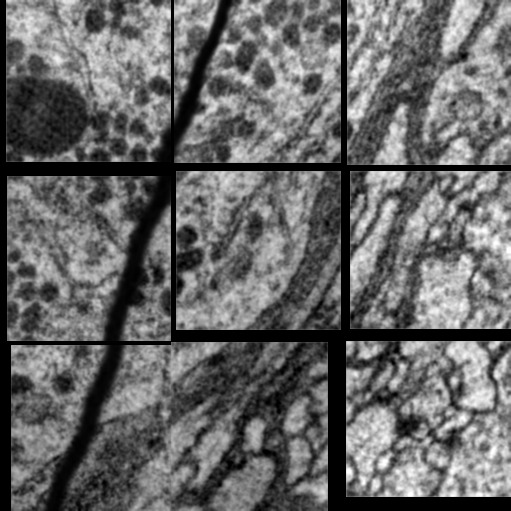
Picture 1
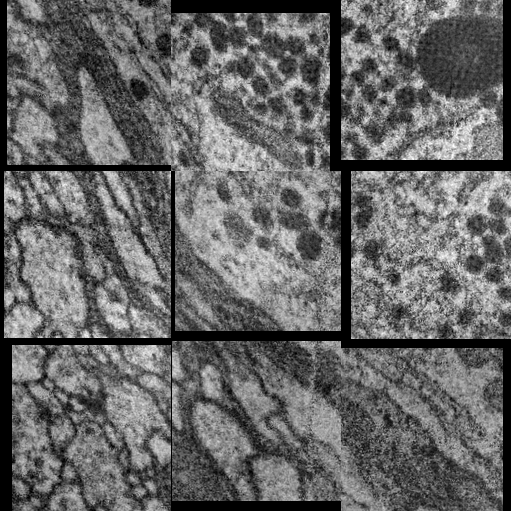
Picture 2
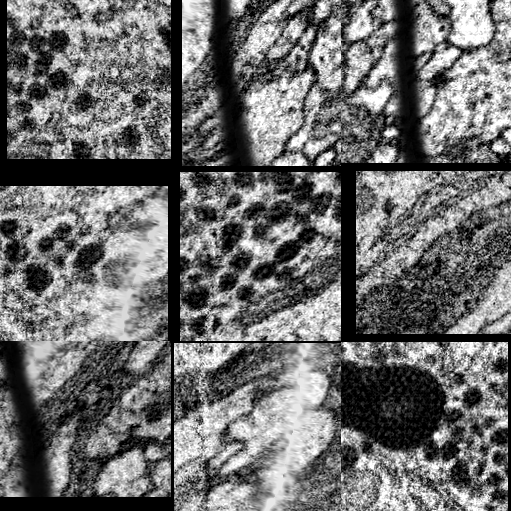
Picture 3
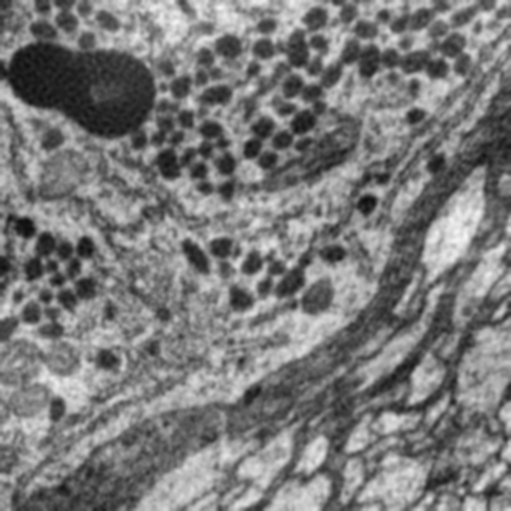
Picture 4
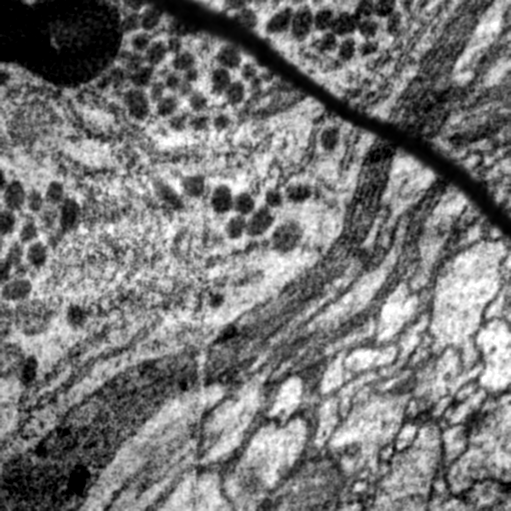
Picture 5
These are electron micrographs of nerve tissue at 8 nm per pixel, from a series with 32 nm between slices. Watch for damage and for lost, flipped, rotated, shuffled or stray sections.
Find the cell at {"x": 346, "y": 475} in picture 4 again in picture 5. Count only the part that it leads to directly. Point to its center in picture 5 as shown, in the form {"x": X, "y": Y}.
{"x": 328, "y": 412}

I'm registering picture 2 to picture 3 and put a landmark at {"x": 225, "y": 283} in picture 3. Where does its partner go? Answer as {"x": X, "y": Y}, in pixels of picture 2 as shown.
{"x": 309, "y": 118}

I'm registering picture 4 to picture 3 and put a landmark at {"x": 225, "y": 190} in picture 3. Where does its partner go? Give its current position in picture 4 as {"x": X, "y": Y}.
{"x": 248, "y": 57}

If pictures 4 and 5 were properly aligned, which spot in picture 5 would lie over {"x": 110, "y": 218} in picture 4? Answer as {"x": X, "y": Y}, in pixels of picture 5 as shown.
{"x": 80, "y": 163}

